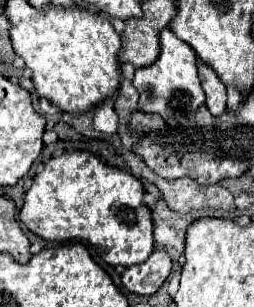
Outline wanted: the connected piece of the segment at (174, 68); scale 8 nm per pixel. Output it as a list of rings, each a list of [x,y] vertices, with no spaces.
[[[170,29],[160,31],[160,47],[160,59],[148,67],[136,69],[134,73],[134,87],[140,93],[140,109],[150,115],[160,115],[162,119],[172,119],[176,113],[196,113],[206,97],[198,79],[194,49],[190,49],[188,43],[178,39]]]

